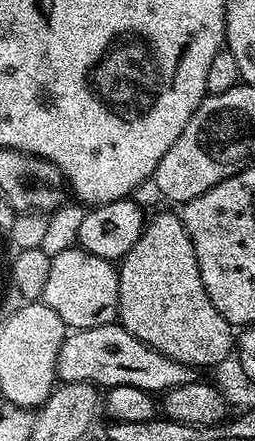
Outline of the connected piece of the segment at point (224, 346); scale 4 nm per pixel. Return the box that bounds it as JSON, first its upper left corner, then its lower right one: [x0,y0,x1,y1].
[118,213,234,368]

